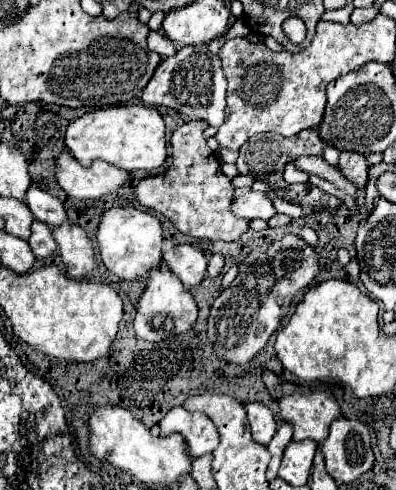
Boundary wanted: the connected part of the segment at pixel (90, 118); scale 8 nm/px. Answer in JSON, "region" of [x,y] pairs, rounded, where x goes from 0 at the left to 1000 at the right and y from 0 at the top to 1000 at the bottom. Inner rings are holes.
{"region":[[[351,214],[260,218],[194,239],[169,259],[164,296],[205,337],[230,337],[240,324],[260,324],[311,349],[381,349],[407,341],[422,320],[412,239],[396,222]]]}

